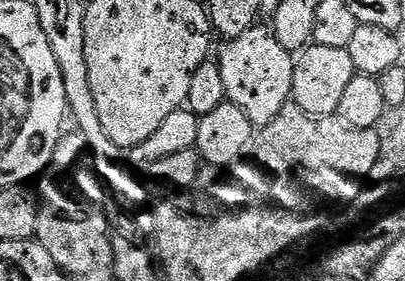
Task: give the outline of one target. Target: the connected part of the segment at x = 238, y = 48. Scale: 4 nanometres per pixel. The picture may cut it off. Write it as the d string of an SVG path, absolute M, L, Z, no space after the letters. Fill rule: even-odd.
M256 24L251 30L241 32L236 38L222 43L223 51L217 55L221 77L225 79L227 101L233 103L245 116L249 116L252 127L269 125L292 101L293 64L292 51L277 44L277 36L266 25Z

